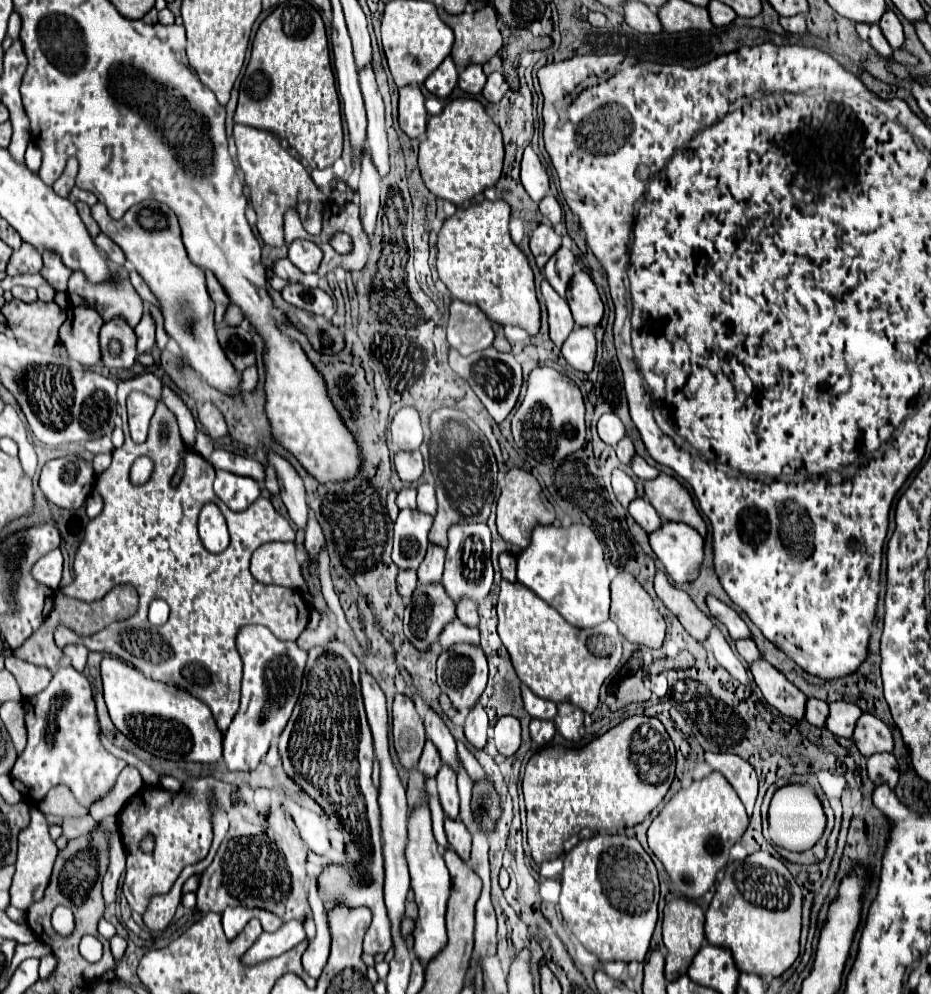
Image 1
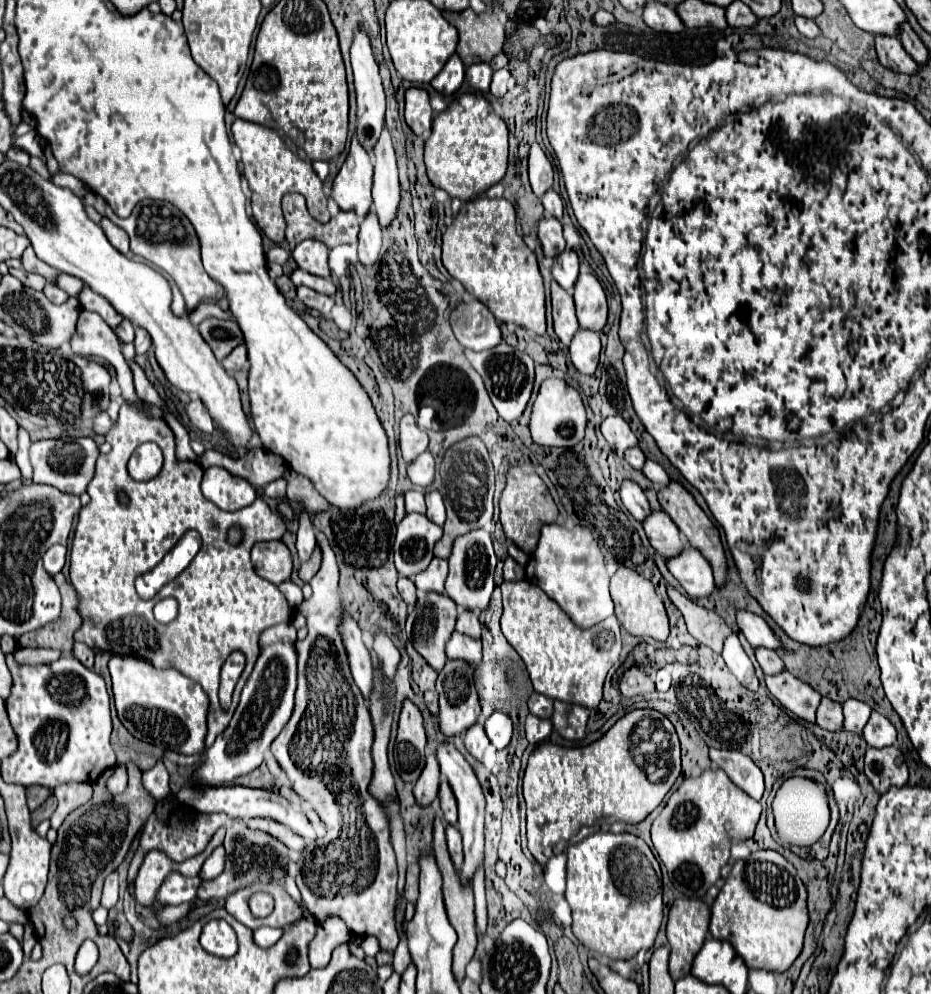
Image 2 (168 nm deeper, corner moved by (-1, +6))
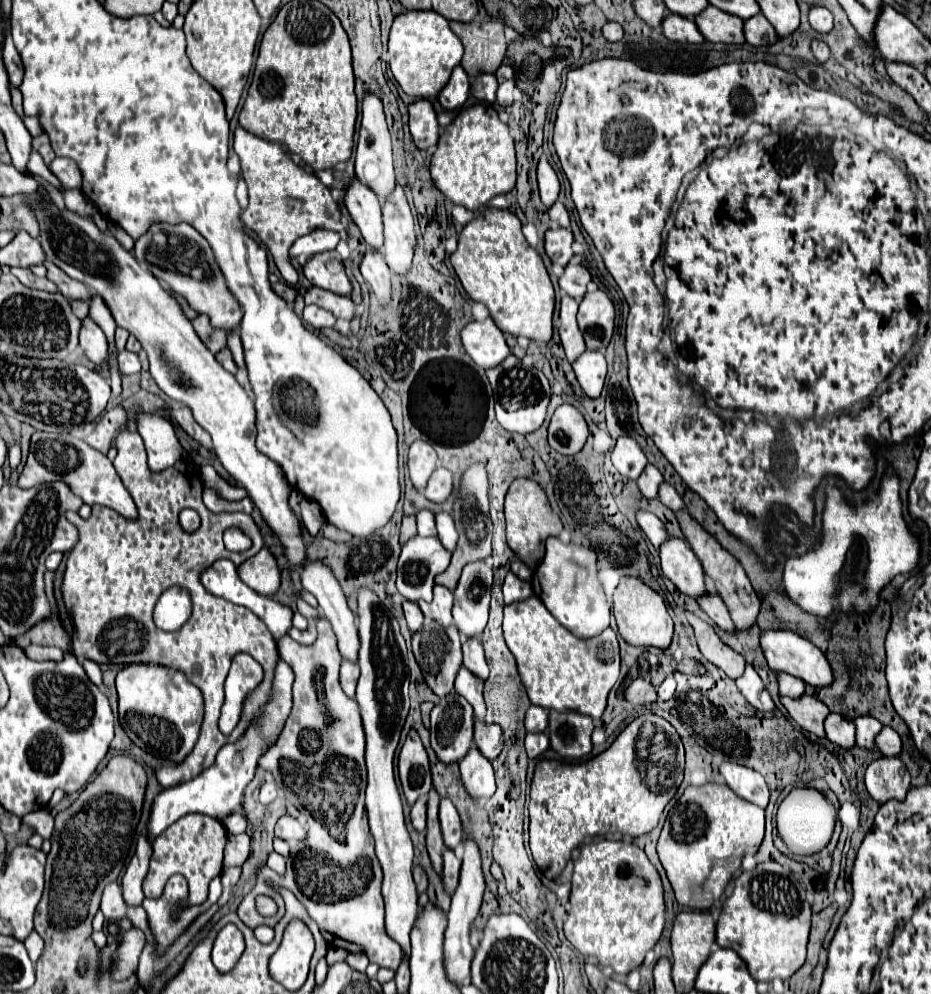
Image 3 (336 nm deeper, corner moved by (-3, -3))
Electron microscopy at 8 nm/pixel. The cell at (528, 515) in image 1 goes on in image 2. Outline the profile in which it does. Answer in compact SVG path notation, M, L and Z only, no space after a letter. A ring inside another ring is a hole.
M509 468L507 472L507 486L501 494L499 500L499 520L503 524L503 532L509 540L513 540L525 554L531 554L535 550L535 544L539 540L539 530L543 524L551 524L557 520L557 506L547 490L547 486L543 484L543 480L531 472L523 472L521 468Z

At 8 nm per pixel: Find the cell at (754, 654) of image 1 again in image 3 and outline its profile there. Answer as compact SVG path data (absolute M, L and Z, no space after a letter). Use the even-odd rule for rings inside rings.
M777 673L777 679L779 679L779 691L781 695L787 695L787 697L801 697L805 693L805 683L797 677L791 677L787 673Z

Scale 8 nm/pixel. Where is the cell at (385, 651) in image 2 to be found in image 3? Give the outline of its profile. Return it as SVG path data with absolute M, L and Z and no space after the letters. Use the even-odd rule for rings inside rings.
M357 589L357 633L359 653L357 663L361 677L357 681L357 705L365 729L365 761L367 761L367 813L369 827L375 837L375 855L383 869L383 899L385 899L385 929L387 935L397 941L409 957L409 933L421 913L419 893L411 875L413 869L413 845L405 827L403 805L393 775L393 757L409 711L409 667L407 647L399 631L397 619L383 607L377 593L371 589Z

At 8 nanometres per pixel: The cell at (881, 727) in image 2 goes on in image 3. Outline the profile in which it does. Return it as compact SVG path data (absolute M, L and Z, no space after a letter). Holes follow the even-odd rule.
M883 727L883 731L877 735L877 749L883 755L899 755L901 753L901 737L891 727Z

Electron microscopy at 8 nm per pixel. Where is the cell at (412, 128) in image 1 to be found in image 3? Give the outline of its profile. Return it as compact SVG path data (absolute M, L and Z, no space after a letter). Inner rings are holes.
M417 99L413 105L409 105L409 129L413 143L419 149L429 149L431 145L437 145L439 123L433 105L427 99Z

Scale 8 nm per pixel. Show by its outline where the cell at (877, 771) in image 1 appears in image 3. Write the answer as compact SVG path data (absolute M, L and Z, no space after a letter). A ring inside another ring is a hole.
M881 757L867 767L865 787L877 803L887 803L889 799L903 801L911 783L899 757Z

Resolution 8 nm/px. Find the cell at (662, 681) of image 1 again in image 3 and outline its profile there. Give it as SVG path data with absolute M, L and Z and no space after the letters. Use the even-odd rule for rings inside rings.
M672 676L667 677L657 688L658 701L668 701L673 697L676 689L676 681Z

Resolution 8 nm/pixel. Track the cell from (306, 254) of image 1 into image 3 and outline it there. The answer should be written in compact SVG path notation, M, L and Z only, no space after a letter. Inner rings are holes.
M337 251L315 255L305 265L303 273L311 281L311 285L327 289L327 291L333 291L337 295L351 295L351 291L353 291L351 281L345 275L341 255Z

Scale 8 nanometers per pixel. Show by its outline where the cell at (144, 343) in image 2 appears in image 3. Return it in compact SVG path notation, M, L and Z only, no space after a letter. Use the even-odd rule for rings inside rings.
M121 351L119 353L119 371L121 375L133 375L133 373L139 373L141 371L141 361L135 353L129 353L129 351Z

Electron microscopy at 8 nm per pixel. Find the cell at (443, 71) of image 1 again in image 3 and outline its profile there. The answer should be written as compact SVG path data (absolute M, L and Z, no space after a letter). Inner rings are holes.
M457 65L451 73L449 83L439 93L439 103L447 111L453 111L467 101L467 95L469 95L469 79L467 79L467 73L463 71L463 67Z

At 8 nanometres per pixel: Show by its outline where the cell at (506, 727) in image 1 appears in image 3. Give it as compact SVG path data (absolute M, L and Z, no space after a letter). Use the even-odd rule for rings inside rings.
M475 721L473 727L473 743L475 747L481 751L481 755L485 755L489 761L493 761L499 753L501 753L501 745L503 745L503 733L499 725L489 725L485 721Z

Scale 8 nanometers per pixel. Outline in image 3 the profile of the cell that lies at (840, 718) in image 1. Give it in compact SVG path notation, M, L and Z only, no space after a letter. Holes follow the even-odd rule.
M857 717L855 721L857 727L857 745L865 749L875 749L875 737L883 729L883 725L875 717Z

